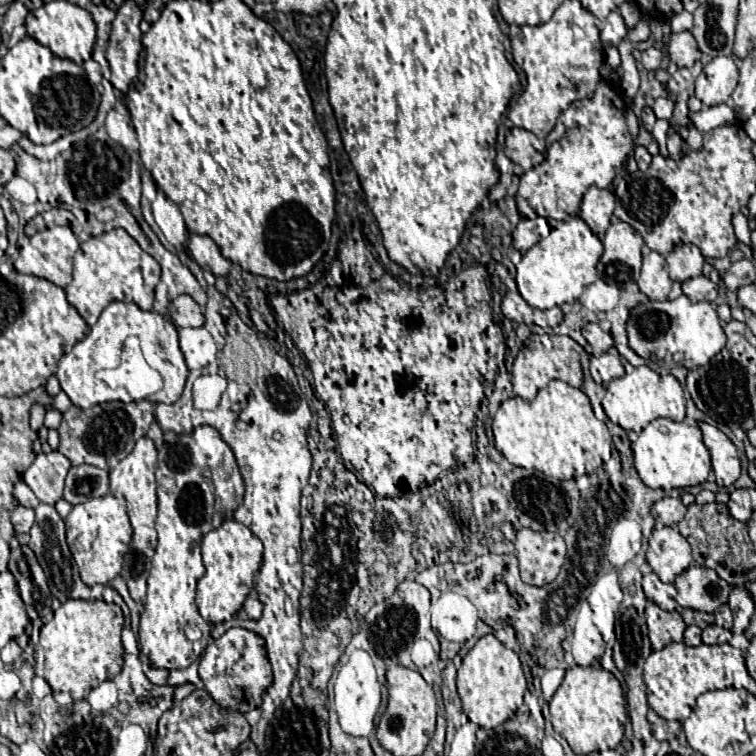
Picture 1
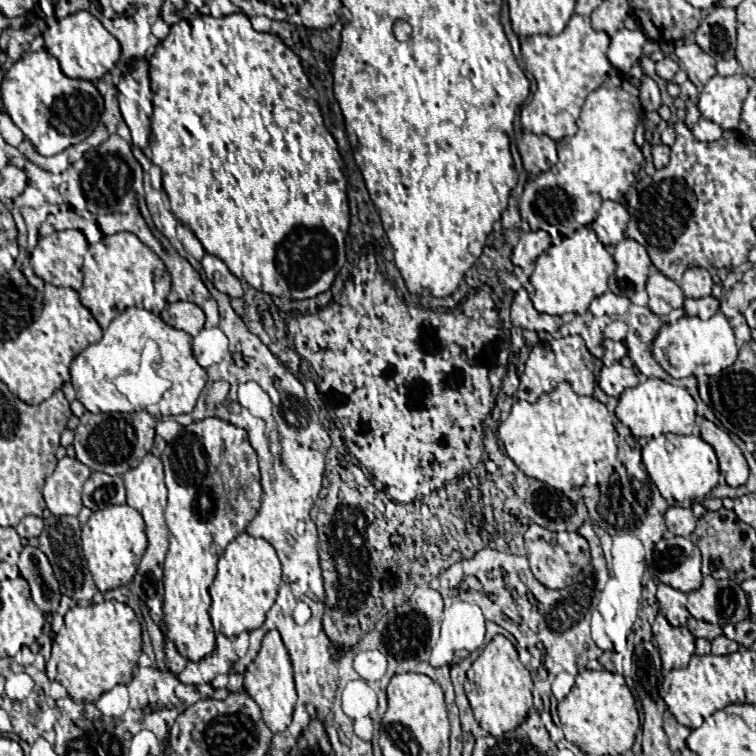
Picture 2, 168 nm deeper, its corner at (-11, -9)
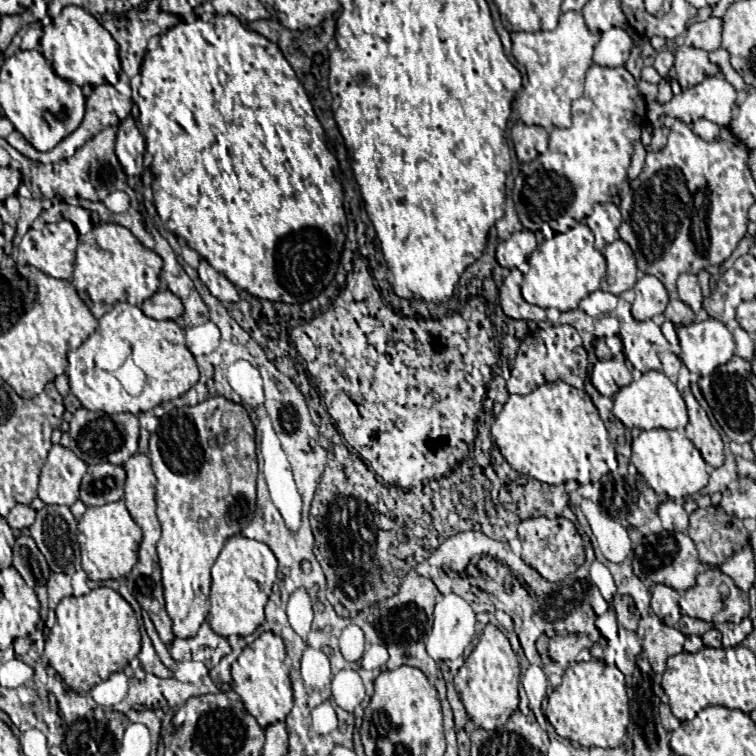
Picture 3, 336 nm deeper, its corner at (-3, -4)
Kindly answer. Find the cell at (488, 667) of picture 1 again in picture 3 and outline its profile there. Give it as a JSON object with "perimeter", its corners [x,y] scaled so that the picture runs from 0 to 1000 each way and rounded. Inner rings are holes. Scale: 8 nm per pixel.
{"perimeter":[[[643,825],[630,857],[606,886],[601,897],[601,907],[603,907],[603,915],[608,918],[608,926],[619,947],[632,963],[653,966],[659,960],[667,960],[677,947],[677,942],[685,937],[688,881],[685,881],[683,865],[675,857],[672,844],[656,828]]]}

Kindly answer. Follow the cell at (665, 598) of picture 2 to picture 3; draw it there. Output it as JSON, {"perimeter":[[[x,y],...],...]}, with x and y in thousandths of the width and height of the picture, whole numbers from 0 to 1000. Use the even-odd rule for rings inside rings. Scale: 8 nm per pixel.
{"perimeter":[[[865,772],[861,779],[861,810],[868,810],[873,820],[884,828],[897,828],[899,823],[899,786],[878,772]]]}

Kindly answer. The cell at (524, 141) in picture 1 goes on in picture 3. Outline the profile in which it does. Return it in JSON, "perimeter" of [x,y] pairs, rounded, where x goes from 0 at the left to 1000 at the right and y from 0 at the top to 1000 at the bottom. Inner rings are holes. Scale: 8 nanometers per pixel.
{"perimeter":[[[683,161],[675,177],[688,214],[704,214],[709,206],[725,198],[725,175],[714,167],[696,167],[693,161]]]}

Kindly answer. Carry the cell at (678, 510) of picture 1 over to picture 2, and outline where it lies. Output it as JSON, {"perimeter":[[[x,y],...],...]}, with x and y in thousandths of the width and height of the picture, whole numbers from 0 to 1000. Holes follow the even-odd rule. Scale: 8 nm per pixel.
{"perimeter":[[[886,671],[878,681],[881,687],[881,697],[889,708],[902,708],[902,710],[913,710],[918,697],[921,697],[921,684],[915,679],[915,673],[910,671]]]}

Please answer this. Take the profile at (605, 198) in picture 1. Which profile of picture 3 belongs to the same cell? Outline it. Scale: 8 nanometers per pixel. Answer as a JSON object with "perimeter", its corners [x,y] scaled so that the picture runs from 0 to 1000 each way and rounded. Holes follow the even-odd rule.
{"perimeter":[[[810,267],[788,270],[786,283],[778,288],[778,299],[788,310],[791,325],[807,323],[817,315],[817,299],[820,299],[820,278]]]}

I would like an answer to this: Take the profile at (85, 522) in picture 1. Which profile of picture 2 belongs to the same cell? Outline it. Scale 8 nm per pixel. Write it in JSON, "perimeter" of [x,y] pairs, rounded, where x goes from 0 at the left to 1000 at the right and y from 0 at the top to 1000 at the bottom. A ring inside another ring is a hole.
{"perimeter":[[[167,665],[124,676],[122,684],[108,694],[108,729],[124,771],[135,784],[169,774],[175,769],[193,724],[196,716],[190,687],[180,673],[169,671]]]}

